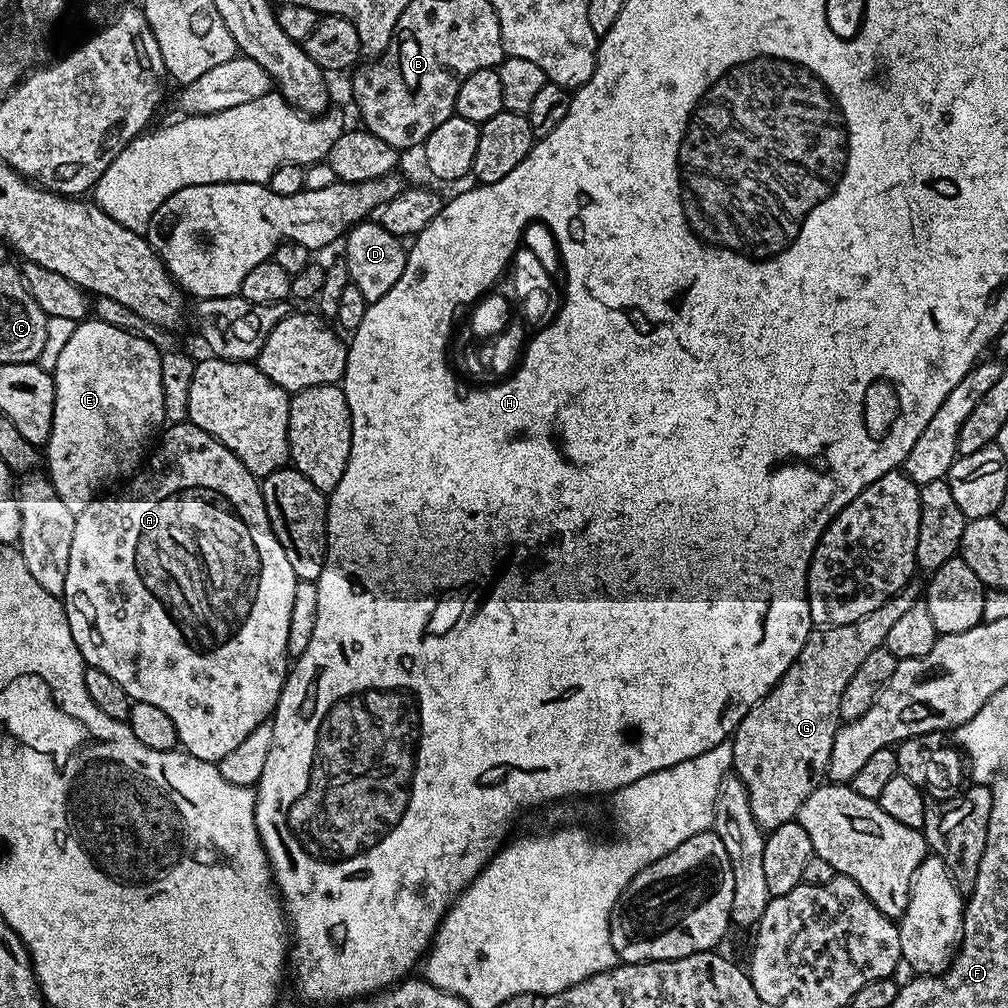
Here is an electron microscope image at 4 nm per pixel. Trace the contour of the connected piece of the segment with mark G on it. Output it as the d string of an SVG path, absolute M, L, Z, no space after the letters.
M910 582L897 596L891 596L878 610L870 610L862 618L854 622L846 622L842 626L820 626L808 637L798 654L798 658L782 674L782 678L762 697L745 716L740 719L736 731L730 739L734 758L732 766L734 774L746 786L746 794L750 794L750 814L754 814L754 822L771 833L784 823L795 821L800 814L802 802L810 798L813 790L825 783L830 750L834 746L836 732L842 723L838 702L842 702L842 690L846 690L846 682L858 671L858 666L873 650L884 647L886 634L896 625L910 606L921 599L922 588L916 582Z

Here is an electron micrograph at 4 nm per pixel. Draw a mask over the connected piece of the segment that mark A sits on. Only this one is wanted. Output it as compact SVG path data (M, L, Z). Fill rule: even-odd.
M191 422L165 427L159 440L155 445L156 453L154 448L143 467L127 481L129 484L125 492L117 496L101 495L76 513L74 543L70 546L70 566L66 566L62 603L70 622L70 634L74 634L74 642L78 642L85 665L110 674L110 678L114 678L114 682L126 690L132 701L159 706L170 717L170 722L174 722L176 738L183 751L199 760L218 762L276 711L282 686L290 671L286 634L290 634L290 610L294 607L297 578L286 558L286 550L282 550L282 542L278 542L270 526L266 502L260 493L261 481L246 470L243 462L233 452L226 450L222 442Z

